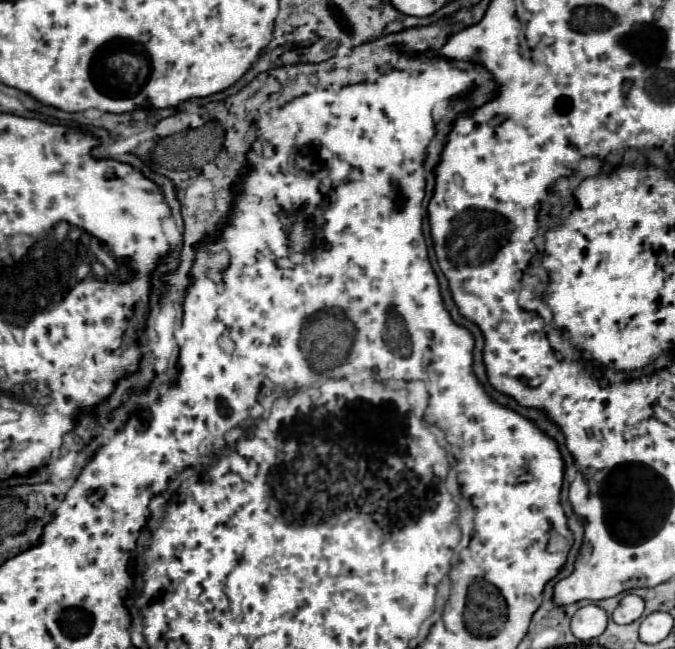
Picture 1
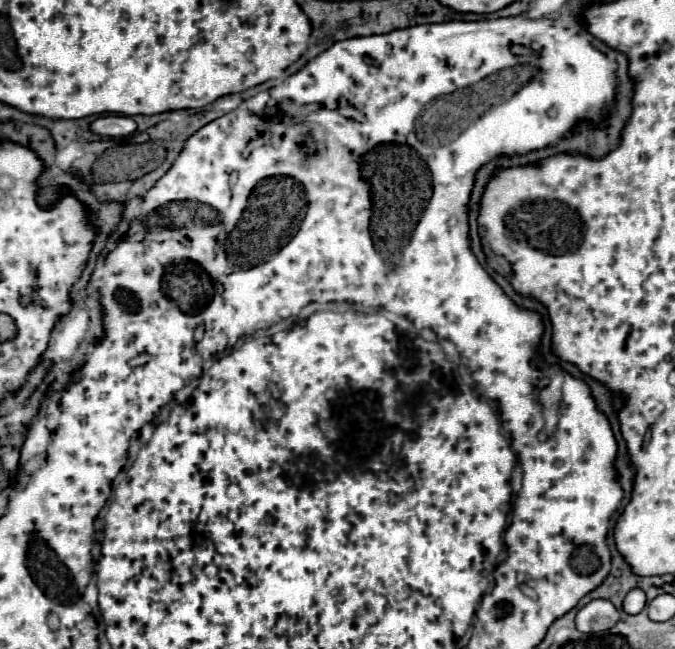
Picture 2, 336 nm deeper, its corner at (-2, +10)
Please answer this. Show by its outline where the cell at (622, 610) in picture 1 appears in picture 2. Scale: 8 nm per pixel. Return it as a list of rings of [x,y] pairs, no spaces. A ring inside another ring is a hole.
[[[639,588],[631,590],[631,592],[625,596],[625,600],[623,600],[623,610],[625,610],[627,614],[639,614],[645,606],[647,606],[645,592],[639,590]]]

